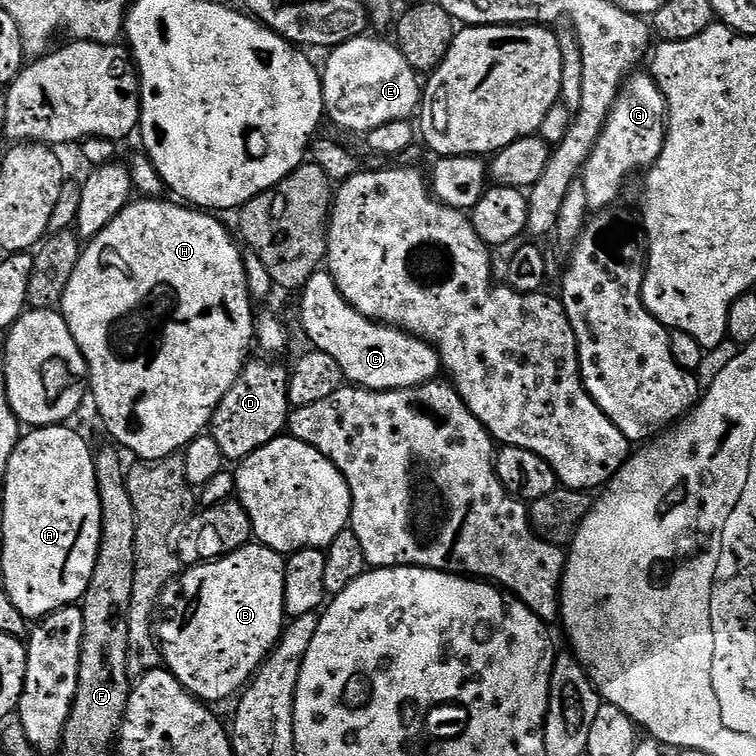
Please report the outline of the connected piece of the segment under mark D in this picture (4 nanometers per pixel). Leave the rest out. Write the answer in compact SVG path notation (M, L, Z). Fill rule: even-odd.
M253 359L245 365L243 374L212 412L209 433L230 462L239 462L254 450L276 440L287 429L288 417L291 416L289 369L272 363L275 361L261 359Z

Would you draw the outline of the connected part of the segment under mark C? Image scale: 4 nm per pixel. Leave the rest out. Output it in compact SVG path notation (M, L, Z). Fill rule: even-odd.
M327 270L316 272L306 282L306 286L299 293L300 296L300 324L308 335L308 340L317 352L330 354L338 366L342 366L342 374L349 385L358 388L369 388L375 392L386 390L400 390L428 384L431 380L441 375L442 365L436 348L420 336L414 336L411 332L404 332L400 328L394 328L390 324L381 324L378 320L366 318L358 310L346 302L334 282L334 278Z

